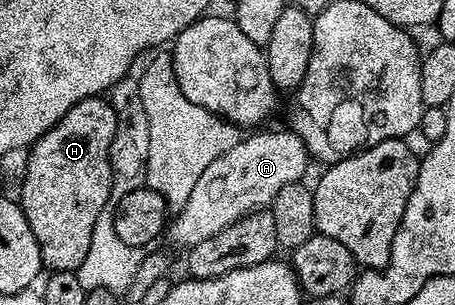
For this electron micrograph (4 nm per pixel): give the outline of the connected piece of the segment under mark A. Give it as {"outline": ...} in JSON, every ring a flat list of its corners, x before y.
{"outline":[[261,128,250,133,253,134,250,138,242,137,235,144,235,148,230,148,228,152,223,152,223,156,211,160,211,165,203,171,203,176,199,176,195,188,191,188,191,196,187,196,187,204,182,210,176,211,168,223,167,239,169,238,171,245,188,248,195,244,203,244,203,240,211,240,211,236,235,224,235,220,272,206,275,196,279,196,279,192,287,188,287,184,302,181,306,177,305,169,311,165,311,159,309,149,303,144,303,140,289,128,265,129]]}

